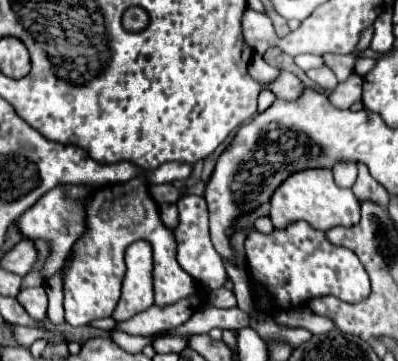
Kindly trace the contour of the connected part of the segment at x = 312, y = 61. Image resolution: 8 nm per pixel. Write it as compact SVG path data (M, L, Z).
M300 54L294 58L294 62L302 68L302 70L310 70L310 68L318 68L324 64L322 56L310 56L310 54Z

